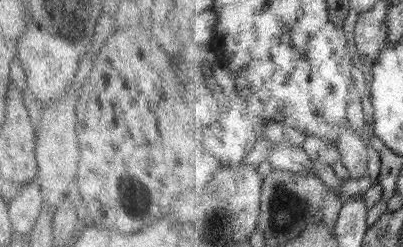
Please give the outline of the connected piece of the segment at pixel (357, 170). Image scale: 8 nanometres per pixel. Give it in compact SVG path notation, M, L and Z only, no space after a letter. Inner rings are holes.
M348 123L346 130L336 141L336 148L341 156L341 163L344 165L350 177L357 181L360 178L368 177L368 149L360 134L351 129Z

